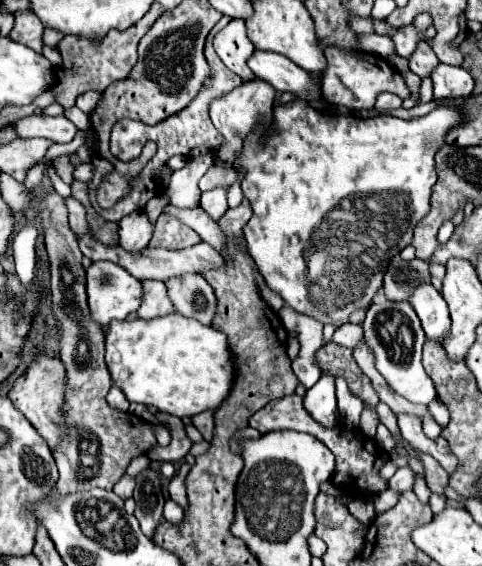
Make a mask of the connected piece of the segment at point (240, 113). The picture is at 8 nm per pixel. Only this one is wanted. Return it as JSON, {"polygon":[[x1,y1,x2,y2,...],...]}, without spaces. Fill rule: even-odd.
{"polygon":[[254,79,254,81,242,83,238,89,230,91,228,95,212,101,212,105,210,105,210,119,212,119,214,127,218,129,218,133,226,139,226,141,222,141,222,145,216,151,214,163,218,167,232,169,236,165,242,149,244,149,246,137,250,133,254,133,256,127,268,129,270,119,272,119,272,103,274,103,274,97,276,97,276,91,266,81]]}

